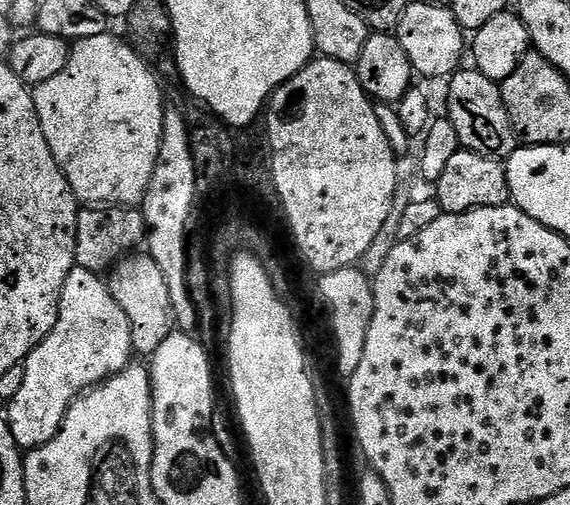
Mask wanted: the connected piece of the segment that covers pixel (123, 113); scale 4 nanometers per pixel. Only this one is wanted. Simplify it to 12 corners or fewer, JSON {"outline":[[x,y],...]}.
{"outline":[[107,32],[33,87],[79,203],[137,207],[167,110]]}

